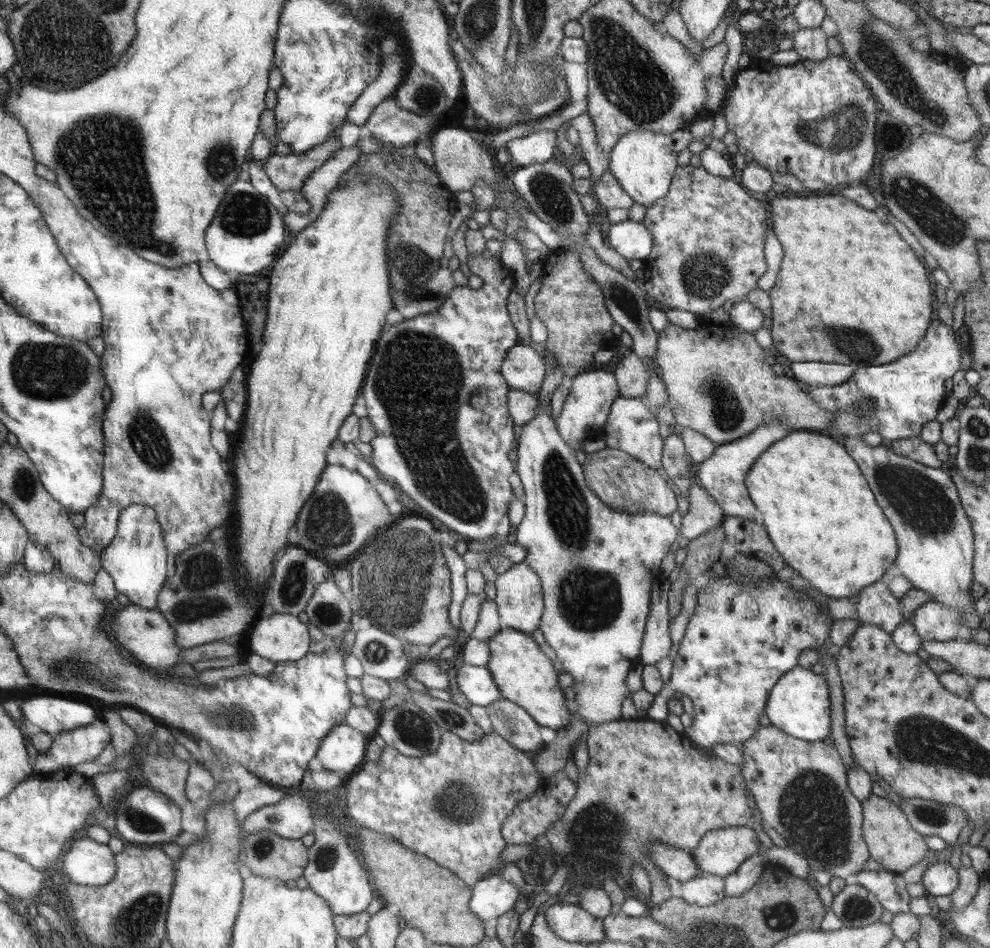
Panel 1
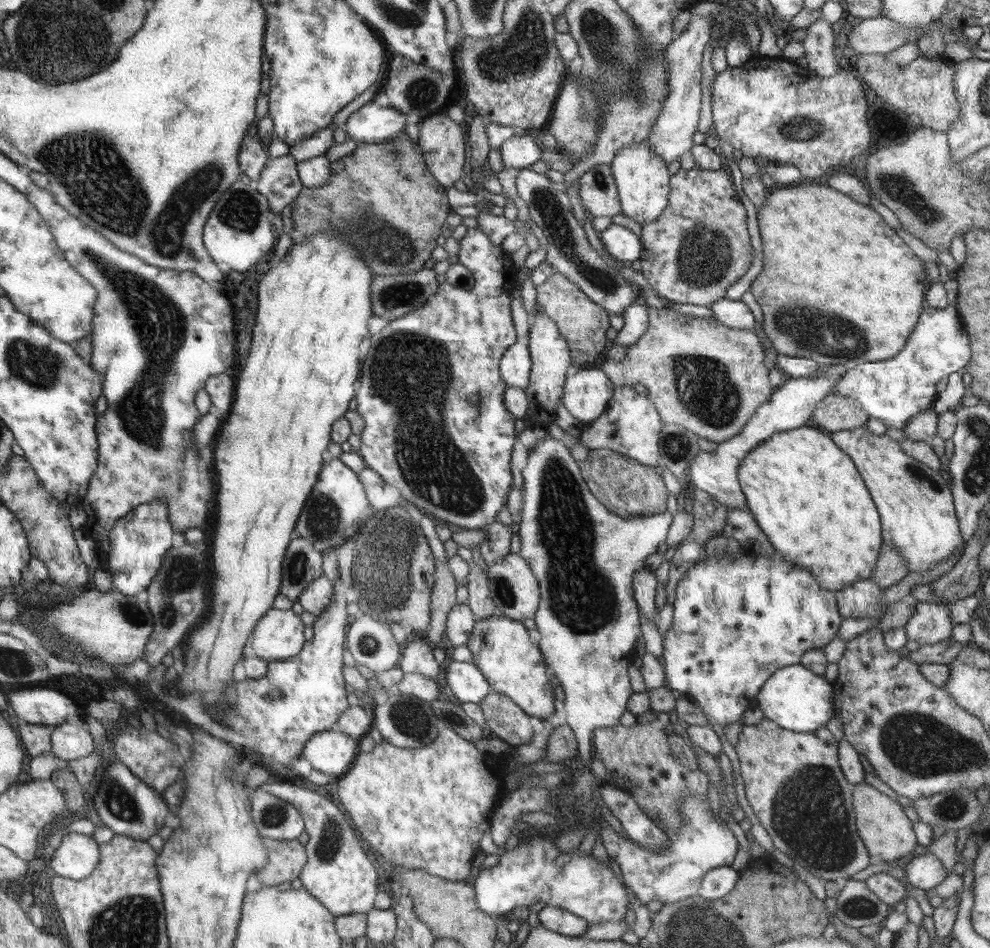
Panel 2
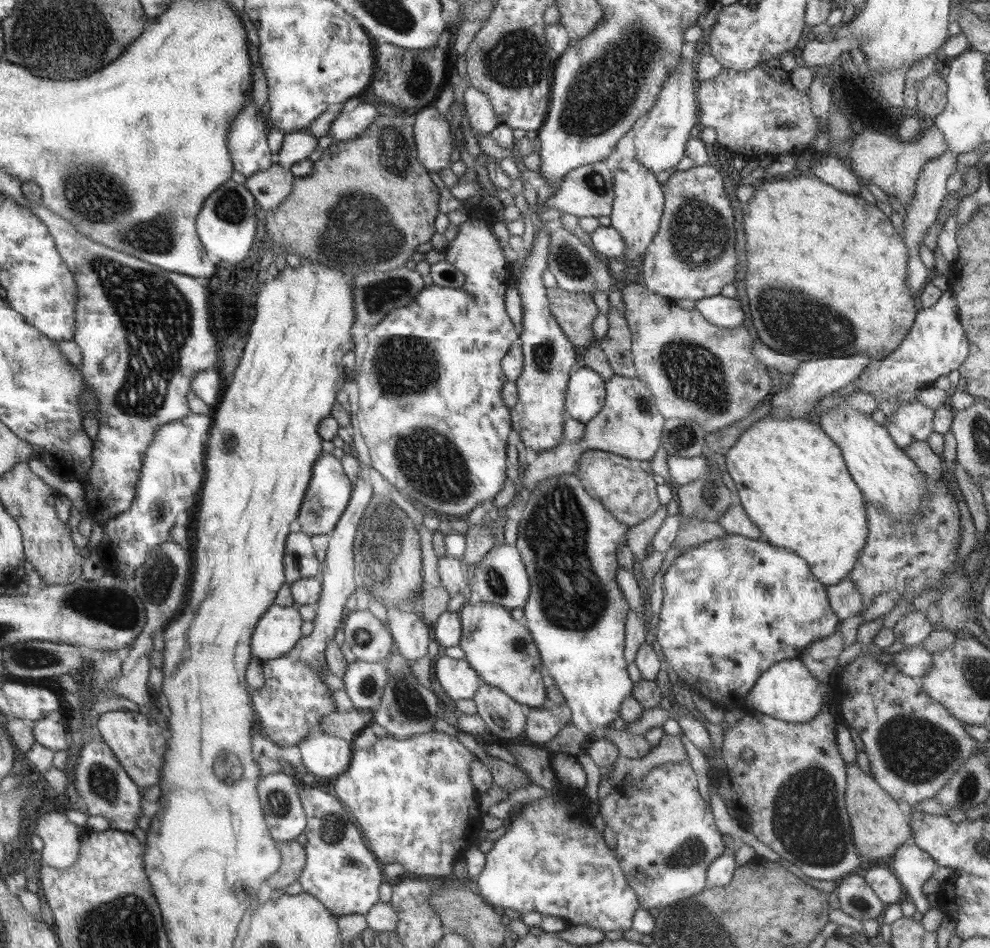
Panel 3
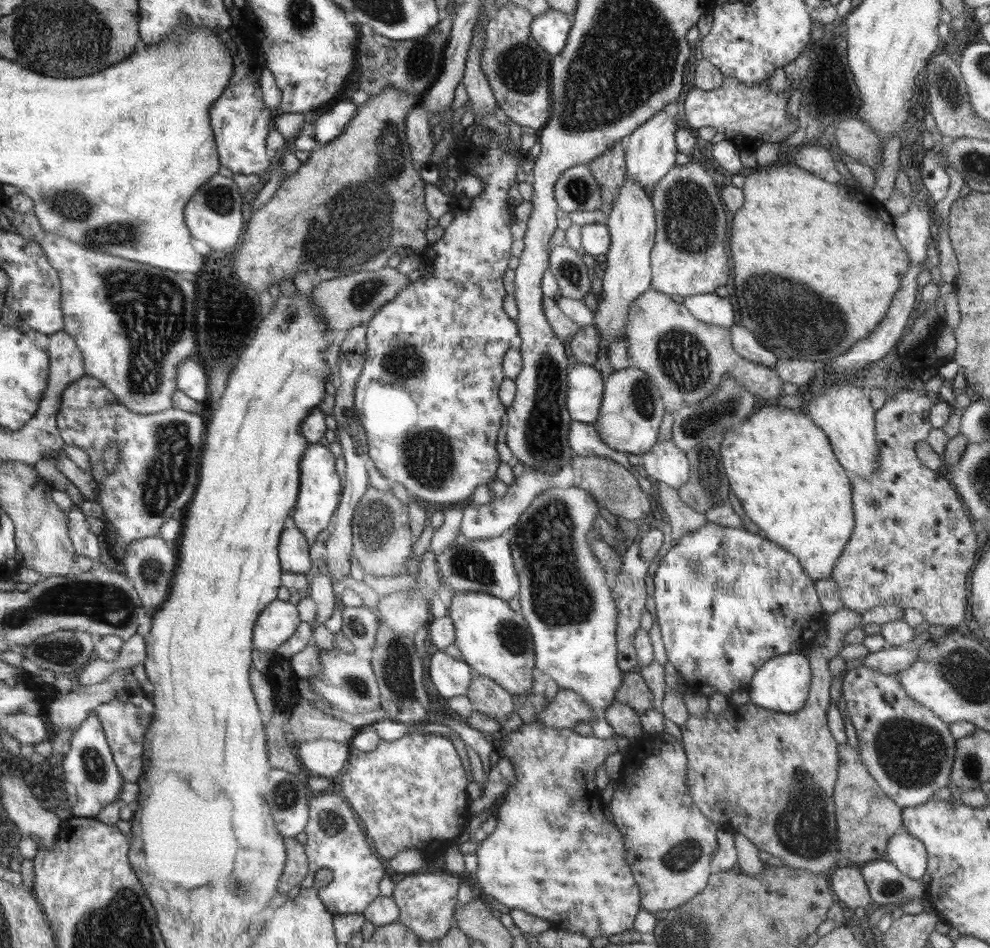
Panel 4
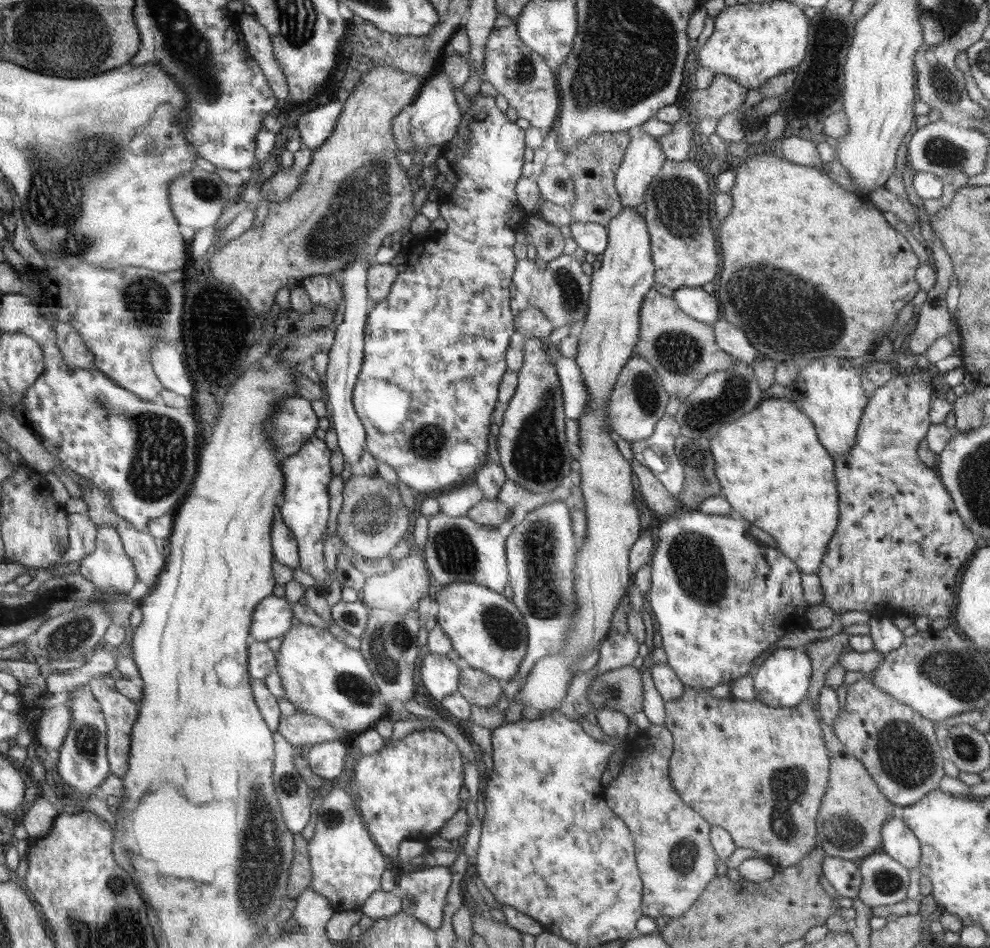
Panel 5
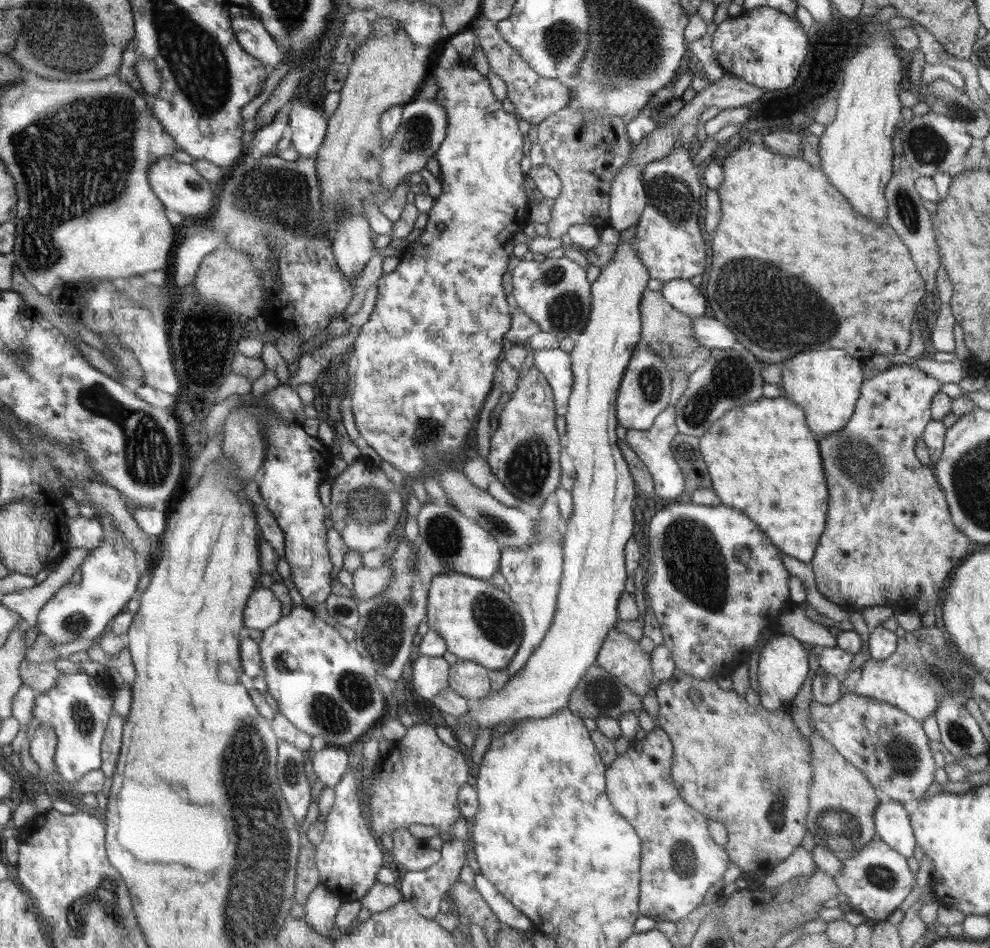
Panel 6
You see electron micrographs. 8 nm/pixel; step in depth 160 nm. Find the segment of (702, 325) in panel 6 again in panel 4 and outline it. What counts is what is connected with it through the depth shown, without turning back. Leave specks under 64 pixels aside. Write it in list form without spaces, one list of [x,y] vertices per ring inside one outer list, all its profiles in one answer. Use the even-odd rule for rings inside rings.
[[[738,322],[730,327],[730,340],[736,354],[752,363],[775,368],[776,362],[780,360],[774,353],[764,348],[750,330],[746,330]]]

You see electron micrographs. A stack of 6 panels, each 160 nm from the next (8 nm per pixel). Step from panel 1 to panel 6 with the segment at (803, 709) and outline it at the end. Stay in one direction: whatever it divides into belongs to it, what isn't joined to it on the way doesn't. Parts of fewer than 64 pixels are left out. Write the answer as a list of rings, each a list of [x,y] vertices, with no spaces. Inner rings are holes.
[[[782,633],[763,646],[758,658],[758,678],[760,683],[761,705],[770,710],[781,708],[782,700],[792,701],[800,690],[810,666],[808,665],[808,652],[803,642],[791,634]]]

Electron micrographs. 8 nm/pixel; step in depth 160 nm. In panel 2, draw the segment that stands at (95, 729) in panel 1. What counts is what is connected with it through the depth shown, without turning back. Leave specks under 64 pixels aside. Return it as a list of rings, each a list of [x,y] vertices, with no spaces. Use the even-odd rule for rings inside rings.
[[[64,722],[50,727],[51,752],[62,760],[76,760],[94,752],[95,739],[86,725],[76,726]]]

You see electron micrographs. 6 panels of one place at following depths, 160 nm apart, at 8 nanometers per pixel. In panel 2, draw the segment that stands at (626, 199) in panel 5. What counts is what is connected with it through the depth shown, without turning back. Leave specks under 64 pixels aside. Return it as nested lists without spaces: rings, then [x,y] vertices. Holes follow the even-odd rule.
[[[712,15],[707,17],[693,16],[687,29],[667,45],[663,56],[667,60],[668,96],[661,104],[660,114],[654,121],[646,141],[652,152],[655,152],[664,162],[680,160],[694,146],[692,136],[698,131],[700,118],[701,62],[702,52],[710,40]]]

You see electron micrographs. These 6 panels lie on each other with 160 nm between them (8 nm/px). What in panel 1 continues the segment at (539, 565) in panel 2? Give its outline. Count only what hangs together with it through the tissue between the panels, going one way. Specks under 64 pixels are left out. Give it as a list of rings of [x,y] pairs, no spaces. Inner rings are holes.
[[[537,402],[536,414],[532,416],[532,421],[523,426],[522,433],[518,438],[517,471],[523,484],[523,492],[525,492],[525,515],[516,528],[516,543],[526,549],[524,563],[538,573],[541,580],[544,612],[539,628],[542,630],[546,642],[556,652],[559,660],[558,670],[567,672],[573,678],[572,688],[575,692],[575,710],[577,710],[577,714],[586,724],[592,726],[593,724],[612,722],[622,718],[620,713],[622,702],[631,696],[631,691],[626,685],[626,677],[630,672],[630,668],[632,668],[632,660],[636,660],[640,654],[641,640],[650,612],[650,589],[665,578],[662,575],[660,565],[666,553],[670,549],[674,549],[671,544],[678,540],[678,530],[670,521],[670,517],[660,516],[656,513],[624,513],[606,506],[604,501],[600,500],[587,485],[581,467],[581,458],[578,454],[575,454],[575,450],[558,433],[554,422],[555,417],[550,411],[550,405],[543,408]]]

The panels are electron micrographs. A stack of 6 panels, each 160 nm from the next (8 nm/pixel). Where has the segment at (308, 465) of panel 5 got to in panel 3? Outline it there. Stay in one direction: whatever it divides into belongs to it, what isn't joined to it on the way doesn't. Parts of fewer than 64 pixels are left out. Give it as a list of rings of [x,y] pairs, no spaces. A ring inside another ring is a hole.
[[[322,453],[322,460],[318,460],[318,468],[314,468],[314,484],[310,485],[310,492],[305,492],[306,504],[301,504],[302,516],[298,516],[301,529],[306,534],[330,534],[334,531],[341,516],[346,512],[352,498],[352,482],[342,472],[340,459],[333,453]]]

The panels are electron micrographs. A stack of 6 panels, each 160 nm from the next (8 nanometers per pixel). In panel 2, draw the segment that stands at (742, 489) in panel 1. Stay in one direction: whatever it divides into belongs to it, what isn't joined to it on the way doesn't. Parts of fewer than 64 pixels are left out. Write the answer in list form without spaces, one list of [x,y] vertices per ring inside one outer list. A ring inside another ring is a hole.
[[[834,364],[828,365],[828,368],[821,373],[808,378],[785,377],[778,388],[774,389],[771,397],[757,408],[754,416],[742,428],[740,434],[719,443],[717,451],[700,451],[690,461],[688,470],[692,484],[714,496],[718,502],[724,503],[724,506],[729,509],[746,507],[746,504],[744,506],[745,496],[737,479],[737,470],[741,460],[745,458],[750,450],[756,448],[756,445],[774,436],[776,432],[786,432],[786,430],[809,425],[810,416],[812,416],[814,409],[825,396],[835,390],[836,383],[846,371],[846,366]]]

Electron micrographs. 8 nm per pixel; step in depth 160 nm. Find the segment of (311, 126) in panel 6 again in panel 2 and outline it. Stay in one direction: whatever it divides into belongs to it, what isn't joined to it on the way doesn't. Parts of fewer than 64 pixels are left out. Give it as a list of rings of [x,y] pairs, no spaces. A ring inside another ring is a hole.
[[[368,102],[350,114],[346,120],[346,134],[356,143],[381,143],[404,131],[413,118],[392,107]]]

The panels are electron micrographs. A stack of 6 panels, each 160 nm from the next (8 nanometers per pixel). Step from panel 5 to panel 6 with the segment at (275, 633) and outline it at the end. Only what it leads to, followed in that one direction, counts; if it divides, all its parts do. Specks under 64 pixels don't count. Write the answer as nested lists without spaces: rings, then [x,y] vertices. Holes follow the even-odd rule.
[[[258,587],[249,596],[244,612],[244,623],[247,628],[265,631],[282,617],[282,602],[268,588]]]

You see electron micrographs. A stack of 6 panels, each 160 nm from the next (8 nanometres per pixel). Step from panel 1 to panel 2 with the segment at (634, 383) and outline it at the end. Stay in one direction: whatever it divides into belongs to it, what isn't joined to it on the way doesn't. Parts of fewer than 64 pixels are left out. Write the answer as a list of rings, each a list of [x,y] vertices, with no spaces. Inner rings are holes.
[[[650,305],[648,306],[648,330],[640,336],[640,338],[628,347],[626,354],[626,359],[622,362],[616,362],[612,358],[601,356],[604,360],[600,364],[600,369],[606,373],[606,376],[612,381],[615,387],[634,387],[637,382],[640,382],[642,386],[646,387],[648,390],[648,397],[653,401],[659,415],[661,416],[662,422],[664,424],[674,424],[680,425],[690,432],[694,432],[700,438],[706,438],[706,440],[712,440],[712,442],[721,443],[729,438],[737,436],[742,432],[742,428],[752,419],[754,413],[757,411],[759,406],[762,406],[770,397],[772,392],[774,392],[775,387],[770,385],[768,380],[769,370],[764,366],[764,359],[766,354],[764,353],[764,348],[758,336],[753,330],[737,330],[734,328],[728,328],[719,324],[713,317],[696,317],[686,314],[678,314],[674,310],[669,310],[667,307],[655,308]],[[830,393],[814,409],[809,426],[832,434],[842,430],[865,427],[870,420],[862,409],[855,407],[854,399]]]

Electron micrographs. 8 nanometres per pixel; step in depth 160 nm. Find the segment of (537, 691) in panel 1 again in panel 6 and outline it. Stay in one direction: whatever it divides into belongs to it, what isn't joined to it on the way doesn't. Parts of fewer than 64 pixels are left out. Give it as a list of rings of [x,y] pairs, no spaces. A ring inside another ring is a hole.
[[[458,572],[435,574],[430,582],[429,618],[426,621],[446,643],[448,652],[459,659],[472,661],[493,670],[504,670],[516,656],[523,639],[523,620],[520,610],[508,593],[487,580]]]

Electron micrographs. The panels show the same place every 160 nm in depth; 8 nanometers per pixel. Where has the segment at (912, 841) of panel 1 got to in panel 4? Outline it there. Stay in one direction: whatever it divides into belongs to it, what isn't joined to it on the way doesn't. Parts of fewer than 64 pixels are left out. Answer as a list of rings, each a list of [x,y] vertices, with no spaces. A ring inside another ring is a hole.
[[[838,743],[840,766],[838,780],[834,788],[834,807],[836,807],[836,829],[838,829],[838,850],[842,858],[858,866],[873,860],[887,860],[886,851],[890,838],[904,832],[899,808],[880,789],[874,778],[867,772],[859,752],[848,745]]]

